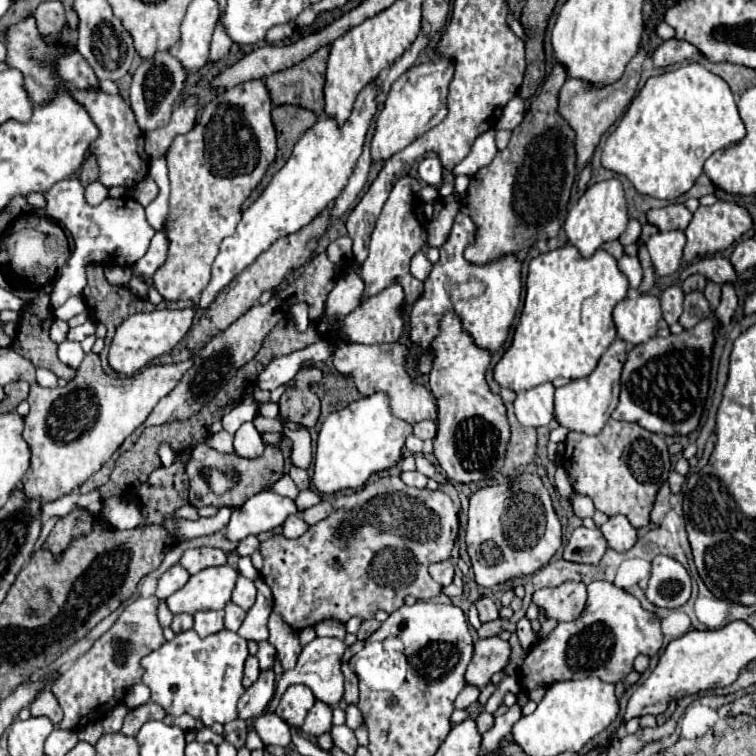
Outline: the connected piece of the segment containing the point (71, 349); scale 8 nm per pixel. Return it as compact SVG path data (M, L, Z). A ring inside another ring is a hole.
M65 340L65 342L59 346L57 356L59 356L59 360L61 360L65 366L77 370L79 364L83 362L85 352L81 350L81 344L79 344L79 342L69 342L69 340Z

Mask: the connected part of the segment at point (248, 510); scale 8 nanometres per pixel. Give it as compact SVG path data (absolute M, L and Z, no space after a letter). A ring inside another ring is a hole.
M271 492L257 494L249 498L241 508L233 508L231 522L225 528L225 538L231 542L241 542L251 534L257 536L261 532L271 532L295 512L295 502L285 496Z

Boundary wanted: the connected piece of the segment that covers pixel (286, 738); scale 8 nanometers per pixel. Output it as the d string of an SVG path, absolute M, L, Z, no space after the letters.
M265 712L263 716L259 716L255 720L253 728L255 728L255 732L259 734L259 738L263 740L265 746L283 746L283 748L287 748L291 744L291 728L277 714Z

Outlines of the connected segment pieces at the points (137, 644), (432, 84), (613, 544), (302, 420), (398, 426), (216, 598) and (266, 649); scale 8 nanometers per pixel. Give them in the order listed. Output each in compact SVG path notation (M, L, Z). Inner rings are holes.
M137 598L123 610L119 620L81 658L75 660L71 668L59 674L59 678L51 686L51 692L65 714L59 722L59 728L81 730L89 722L101 720L111 708L123 702L127 690L133 684L141 682L141 676L145 672L141 658L165 644L163 628L157 620L157 608L159 598Z
M437 58L435 62L413 66L391 86L385 104L375 118L375 134L371 138L371 158L375 162L391 158L423 134L423 128L429 124L429 120L437 114L441 106L441 80L445 70L451 68L449 64L449 58Z
M621 514L619 516L611 516L599 530L605 536L609 548L613 548L617 552L625 552L625 550L633 548L633 544L637 542L637 530Z
M301 366L293 378L293 388L285 390L279 398L279 420L295 422L305 428L313 428L319 420L321 408L317 406L317 396L311 390L311 384L321 380L321 370L317 366Z
M383 392L361 398L347 408L325 418L313 460L311 484L323 496L347 488L361 488L375 472L387 470L401 458L405 438L411 434L411 424L397 420L389 410L389 398Z
M231 566L205 568L191 576L189 582L171 594L165 604L171 614L195 614L199 610L221 610L231 600L231 592L237 580L237 572Z
M261 641L257 650L257 660L261 670L273 669L273 660L275 660L275 648L268 641Z

